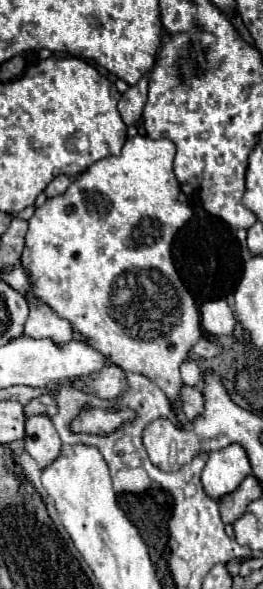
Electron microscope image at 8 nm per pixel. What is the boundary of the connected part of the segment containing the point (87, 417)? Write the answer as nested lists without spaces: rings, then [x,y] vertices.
[[[87,410],[79,414],[79,418],[73,422],[75,432],[91,432],[91,434],[107,434],[121,426],[125,420],[133,420],[135,414],[131,410]]]

